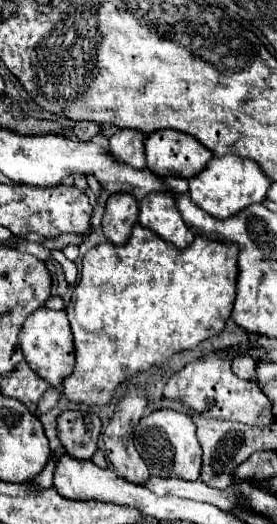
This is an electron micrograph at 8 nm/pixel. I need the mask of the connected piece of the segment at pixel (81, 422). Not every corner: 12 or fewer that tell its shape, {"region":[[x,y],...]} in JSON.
{"region":[[93,409],[57,417],[59,441],[75,459],[97,451],[101,419]]}

